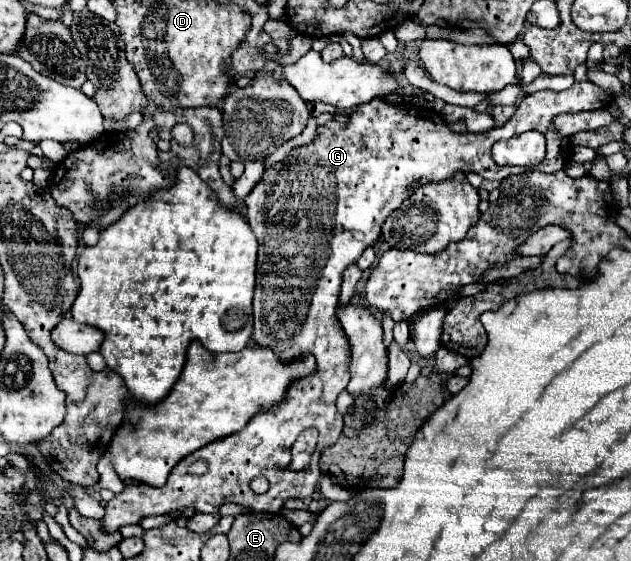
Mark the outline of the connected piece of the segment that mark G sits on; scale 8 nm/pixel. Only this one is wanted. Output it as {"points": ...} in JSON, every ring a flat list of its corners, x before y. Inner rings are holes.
{"points":[[575,82,571,88,553,92,541,90,529,94,517,108,517,112,499,128,493,128,483,134,471,132,451,132,441,114,431,108,417,108,409,104,391,106,383,100,371,100,353,108,349,112,349,120,345,124,327,122,317,128,315,140,299,150,293,150,283,162,273,164,265,170,259,184,245,198,247,204,247,222,259,240,259,260,257,260,257,286,253,298,253,314,255,314,255,334,253,340,261,346,271,346,283,360,293,360,301,354,313,354,317,358,317,372,307,376,305,380,297,380,289,390,281,404,273,406,267,412,259,412,247,428,225,436,223,440,215,440,215,444,207,444,193,456,187,456,177,464,165,486,149,486,149,484,127,484,123,492,115,494,107,506,105,516,101,518,103,532,117,532,121,526,139,524,139,520,157,514,171,514,181,508,195,508,197,512,219,512,219,508,227,502,235,502,245,506,249,512,265,512,277,514,285,500,289,498,305,498,317,490,321,480,319,456,321,448,335,444,343,430,343,416,335,408,335,400,339,392,343,392,349,384,349,342,345,332,337,320,337,304,339,304,339,288,343,280,343,272,347,266,355,264,365,248,375,246,381,238,381,226,385,218,401,206,401,202,409,196,409,192,425,182,441,182,451,178,455,172,477,172,485,180,503,180,511,174,519,174,521,168,497,166,491,158,491,144,499,140,507,140,515,134,527,130,539,130,547,138,547,156,539,164,539,172,559,172,569,162,569,140,559,136,553,128,553,118,563,112,579,112,579,110,597,110,609,106,609,96,591,82],[307,430,319,430,319,442,313,454,313,462,303,472,291,472,291,444,297,436],[255,476,265,476,269,480,269,490,265,494,255,494,251,490,251,480]]}

